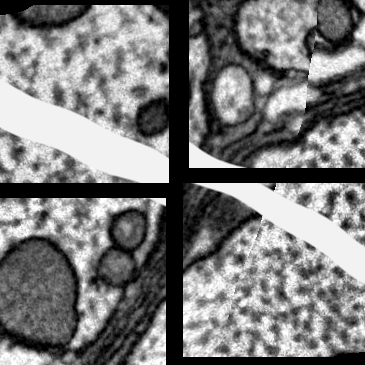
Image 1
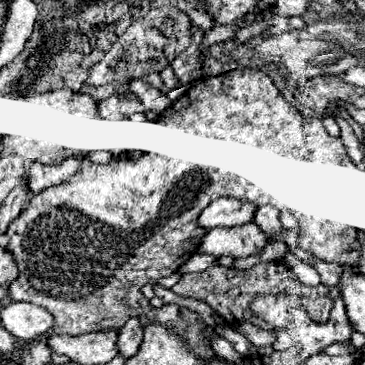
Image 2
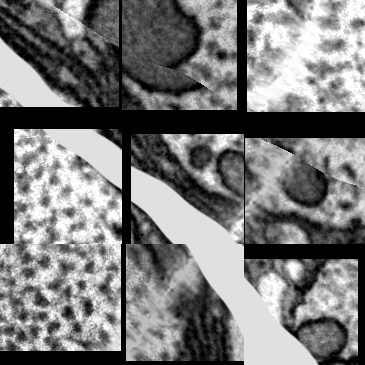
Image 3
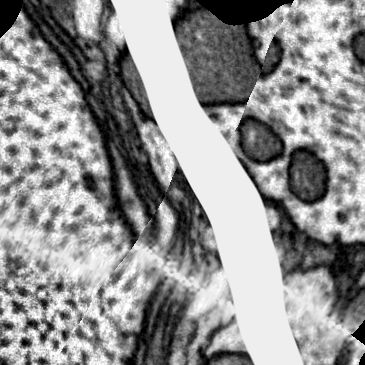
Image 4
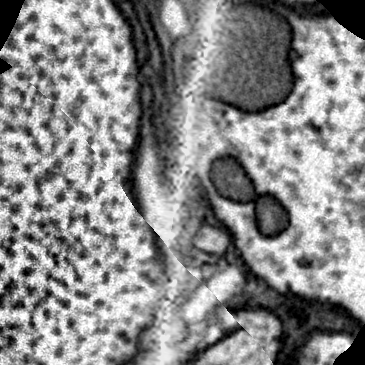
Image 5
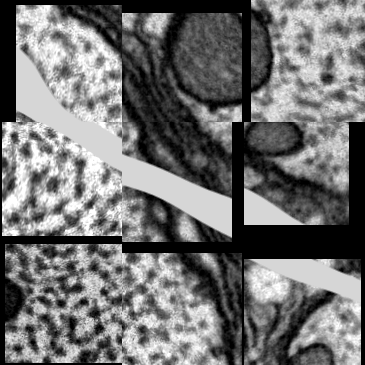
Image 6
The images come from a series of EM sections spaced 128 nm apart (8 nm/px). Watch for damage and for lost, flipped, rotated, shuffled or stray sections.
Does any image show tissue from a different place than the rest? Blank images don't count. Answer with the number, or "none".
2

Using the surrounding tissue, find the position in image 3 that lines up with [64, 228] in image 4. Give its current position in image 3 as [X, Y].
[105, 251]

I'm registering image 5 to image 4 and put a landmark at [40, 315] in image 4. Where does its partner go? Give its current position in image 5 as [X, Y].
[33, 274]

